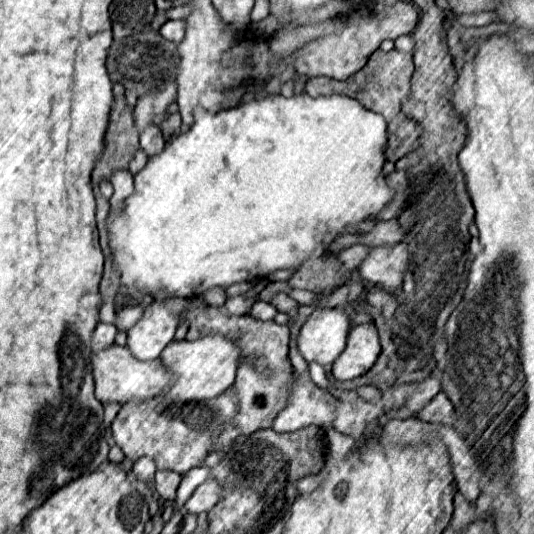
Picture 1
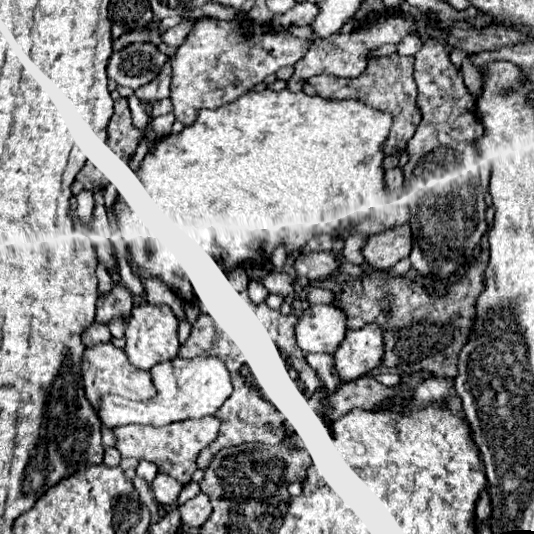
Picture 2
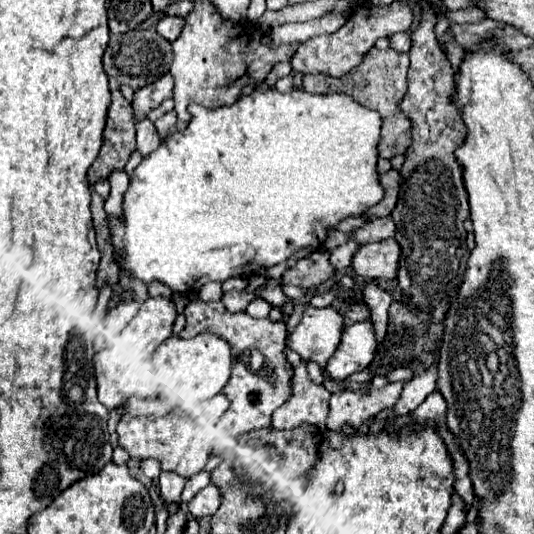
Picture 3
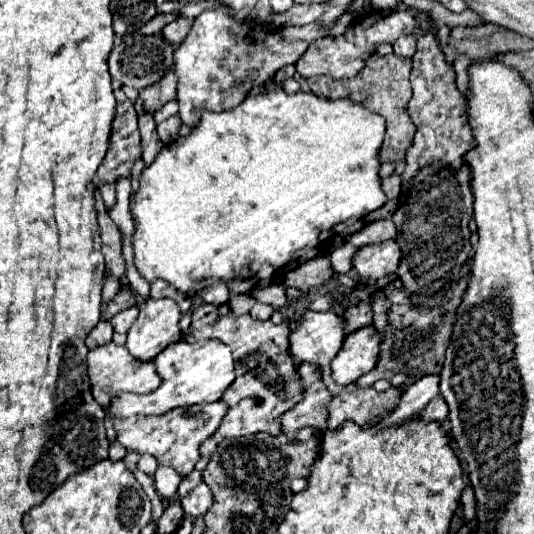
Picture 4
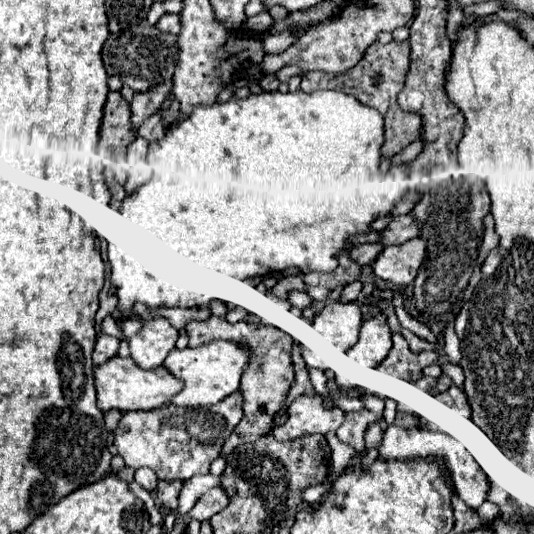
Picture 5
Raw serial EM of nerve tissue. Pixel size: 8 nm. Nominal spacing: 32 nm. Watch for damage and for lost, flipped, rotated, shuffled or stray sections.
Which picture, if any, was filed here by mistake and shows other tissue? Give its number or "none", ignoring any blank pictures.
none

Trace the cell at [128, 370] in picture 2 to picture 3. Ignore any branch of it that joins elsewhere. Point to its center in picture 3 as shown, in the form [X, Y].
[121, 373]

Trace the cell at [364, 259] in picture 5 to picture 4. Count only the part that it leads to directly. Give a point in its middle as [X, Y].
[342, 264]

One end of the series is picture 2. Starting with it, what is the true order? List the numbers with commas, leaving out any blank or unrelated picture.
2, 4, 3, 1, 5

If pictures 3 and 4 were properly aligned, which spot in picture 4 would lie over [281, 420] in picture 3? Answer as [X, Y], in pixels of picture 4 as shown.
[285, 423]

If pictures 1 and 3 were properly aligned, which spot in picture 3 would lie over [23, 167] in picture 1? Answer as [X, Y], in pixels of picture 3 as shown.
[19, 164]

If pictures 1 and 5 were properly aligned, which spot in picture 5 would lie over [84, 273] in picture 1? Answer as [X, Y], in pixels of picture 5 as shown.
[84, 284]

